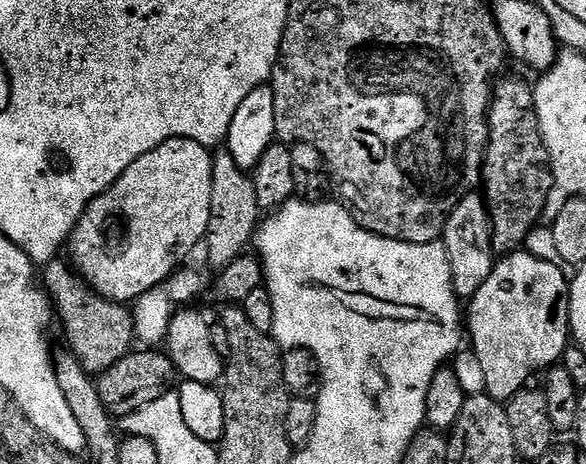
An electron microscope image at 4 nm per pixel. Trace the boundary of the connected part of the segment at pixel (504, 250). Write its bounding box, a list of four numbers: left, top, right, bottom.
[481,77,554,256]

